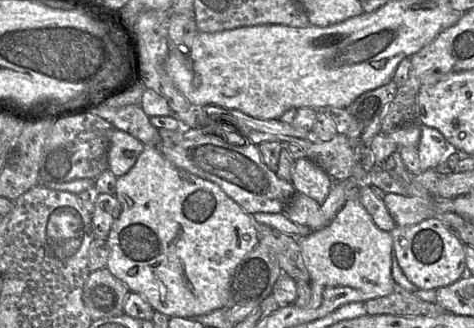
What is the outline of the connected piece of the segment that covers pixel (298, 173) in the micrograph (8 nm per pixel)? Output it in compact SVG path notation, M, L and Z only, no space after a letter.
M295 160L291 183L296 192L303 193L322 205L329 194L332 181L331 177L312 160Z

